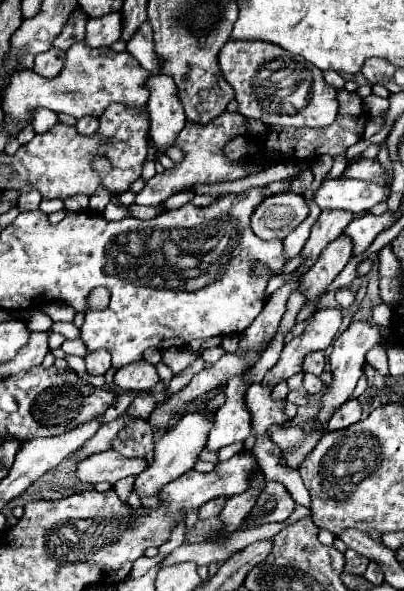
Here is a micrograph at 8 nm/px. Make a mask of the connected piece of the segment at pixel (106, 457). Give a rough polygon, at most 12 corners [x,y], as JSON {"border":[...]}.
{"border":[[109,449],[79,463],[81,483],[117,483],[149,463]]}

